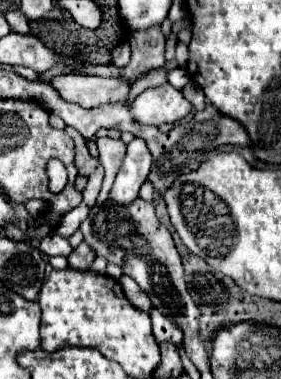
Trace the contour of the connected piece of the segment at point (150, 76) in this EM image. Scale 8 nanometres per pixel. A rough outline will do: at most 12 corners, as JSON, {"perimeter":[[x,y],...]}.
{"perimeter":[[177,60],[148,71],[130,89],[131,104],[145,89],[167,82],[167,66],[179,67]]}

